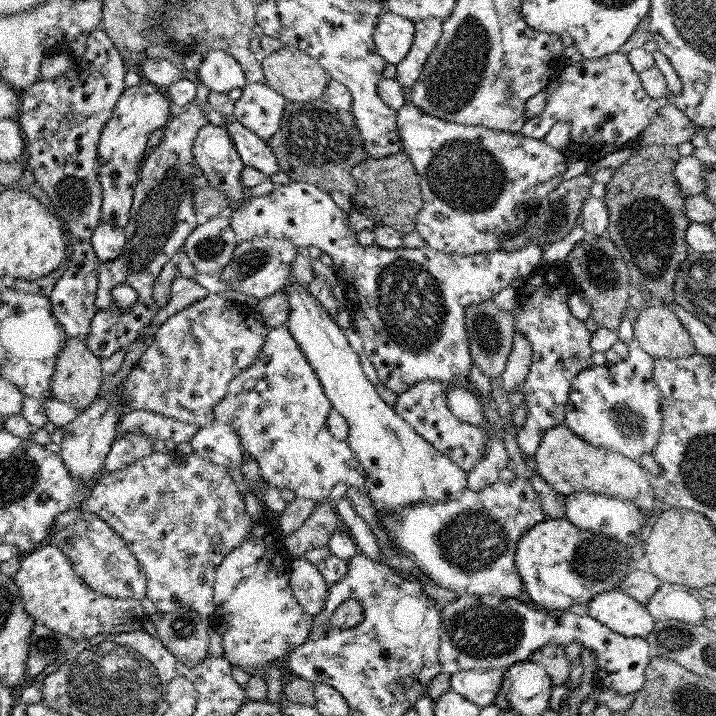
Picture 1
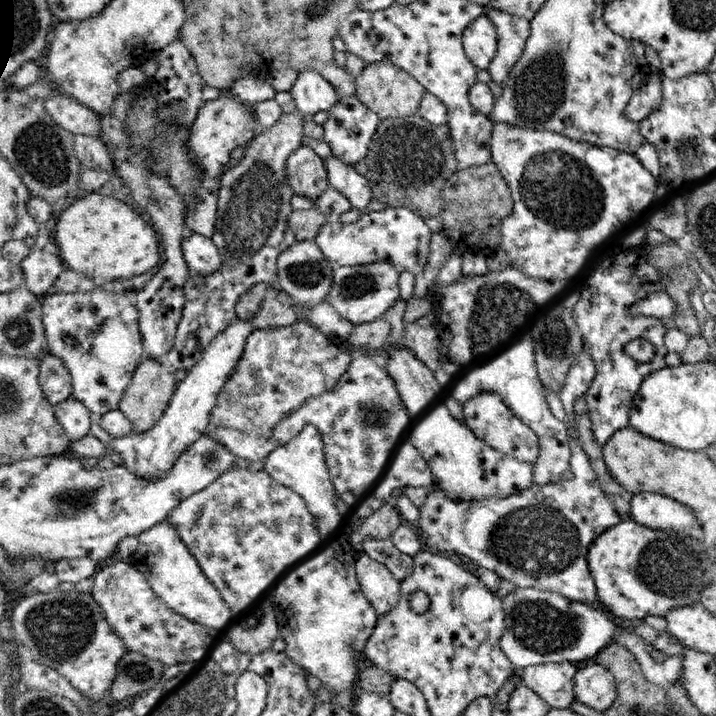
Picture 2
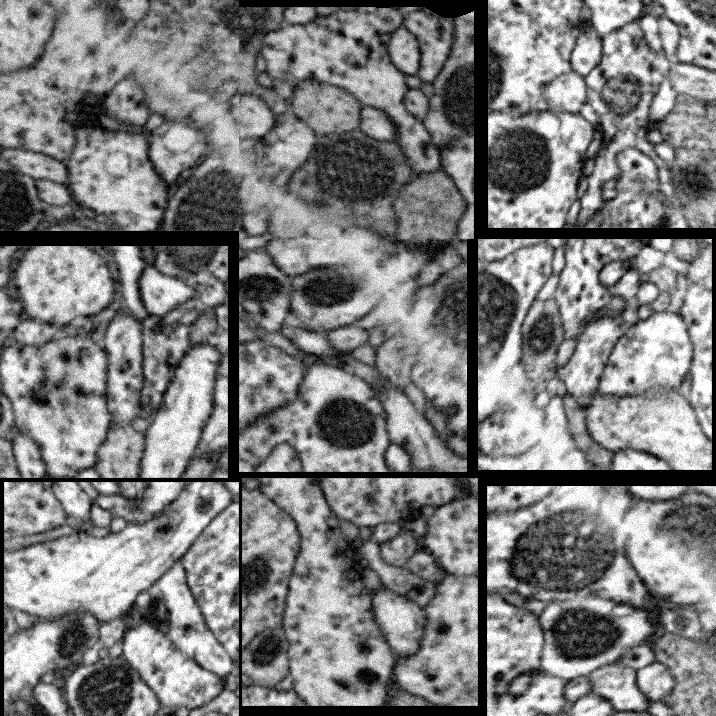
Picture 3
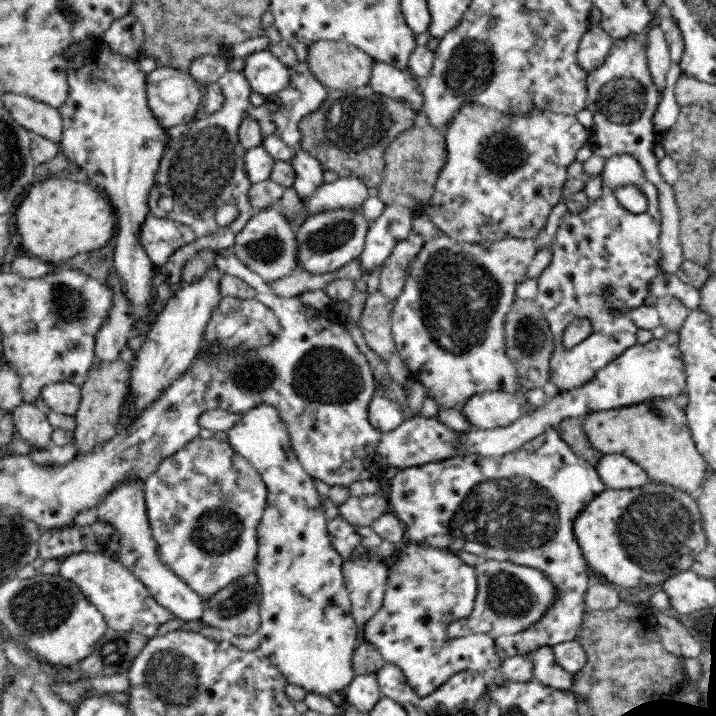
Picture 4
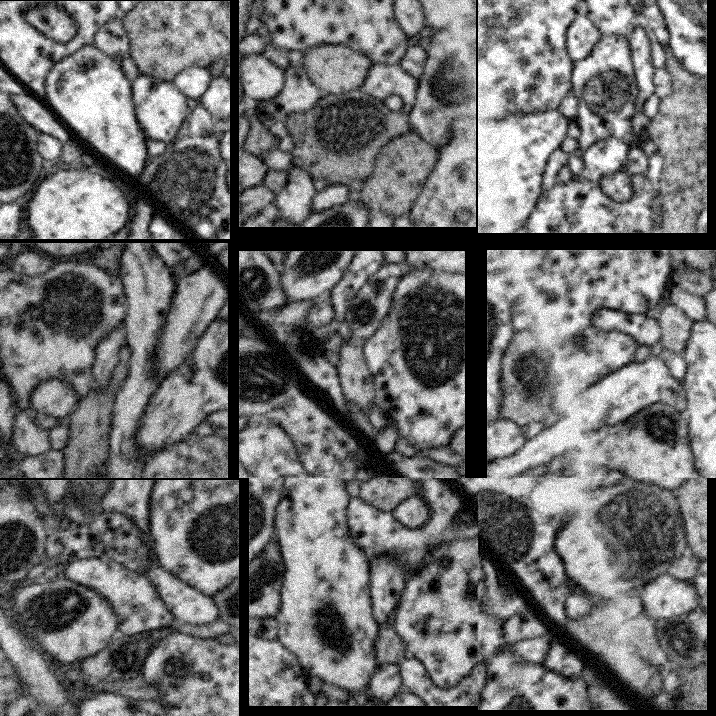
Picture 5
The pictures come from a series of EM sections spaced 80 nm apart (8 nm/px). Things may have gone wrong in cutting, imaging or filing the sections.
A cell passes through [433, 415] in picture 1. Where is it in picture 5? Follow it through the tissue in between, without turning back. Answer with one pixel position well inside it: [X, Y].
[501, 439]

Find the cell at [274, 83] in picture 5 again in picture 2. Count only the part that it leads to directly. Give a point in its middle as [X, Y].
[312, 92]

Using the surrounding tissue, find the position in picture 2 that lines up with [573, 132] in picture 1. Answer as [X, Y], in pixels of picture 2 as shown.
[663, 152]

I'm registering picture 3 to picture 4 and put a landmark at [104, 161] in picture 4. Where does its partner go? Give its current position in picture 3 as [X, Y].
[114, 205]

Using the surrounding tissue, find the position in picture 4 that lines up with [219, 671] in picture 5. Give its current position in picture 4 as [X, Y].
[211, 669]

